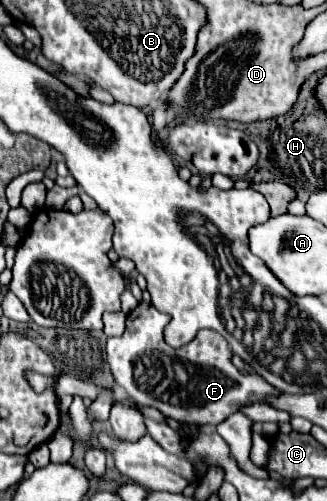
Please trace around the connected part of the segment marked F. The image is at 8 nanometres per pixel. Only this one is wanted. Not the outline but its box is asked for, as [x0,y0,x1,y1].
[106,302,281,426]

